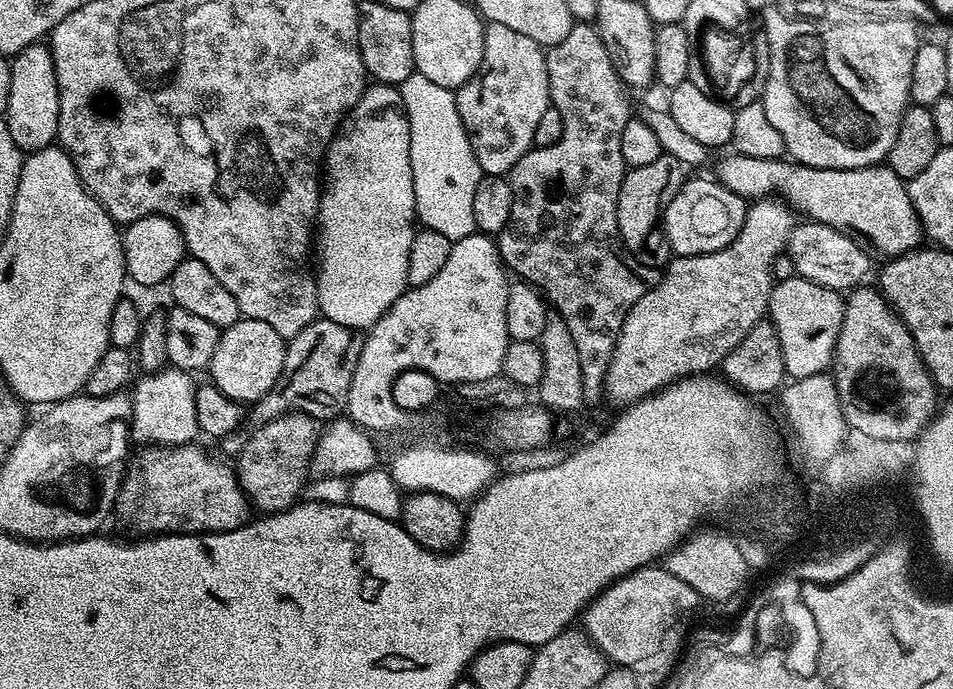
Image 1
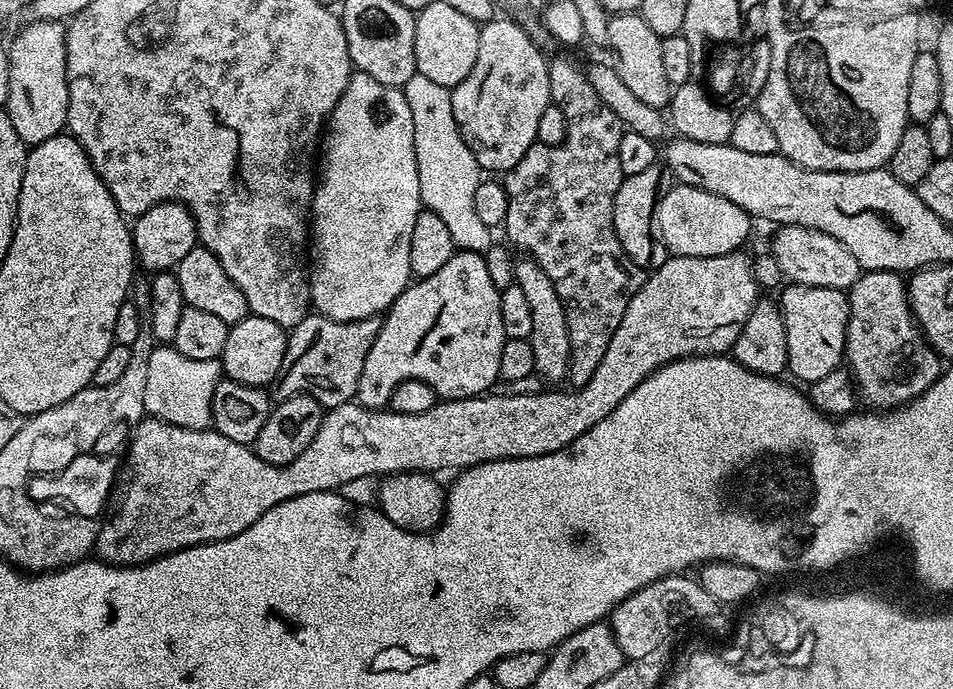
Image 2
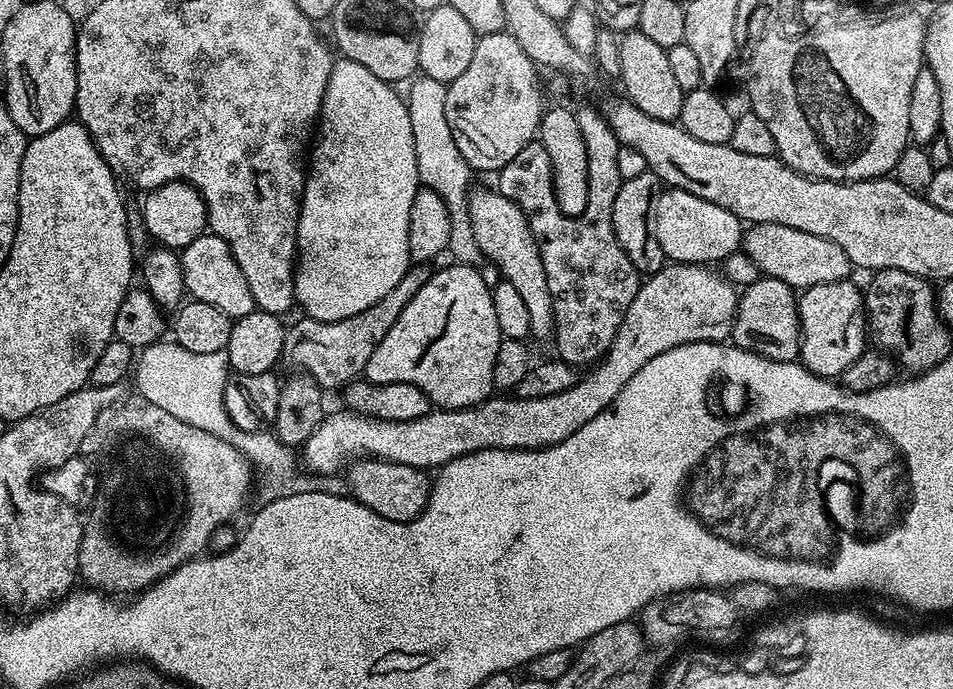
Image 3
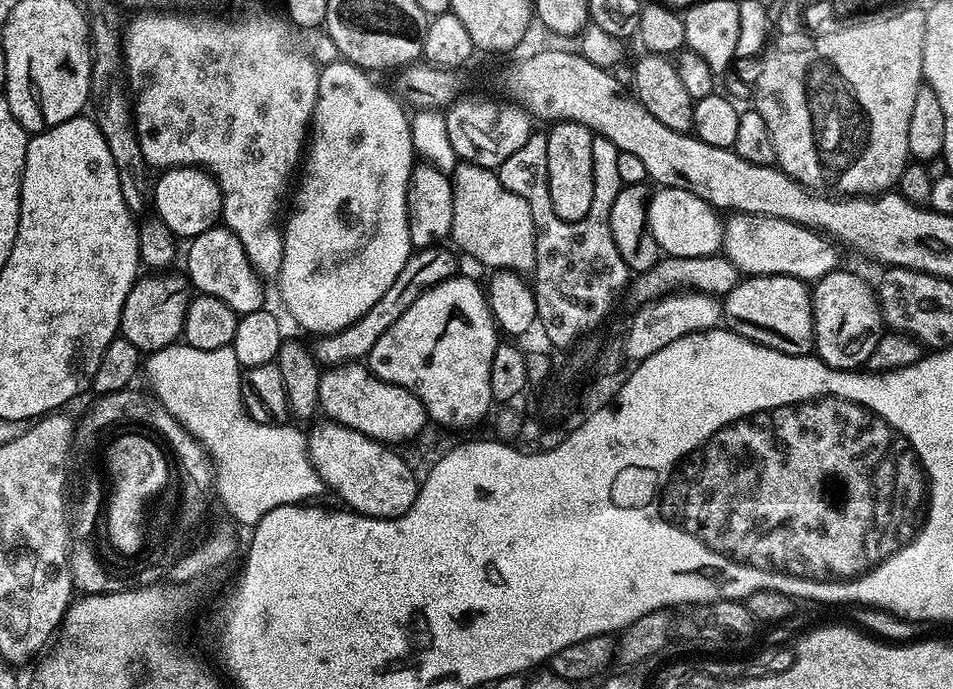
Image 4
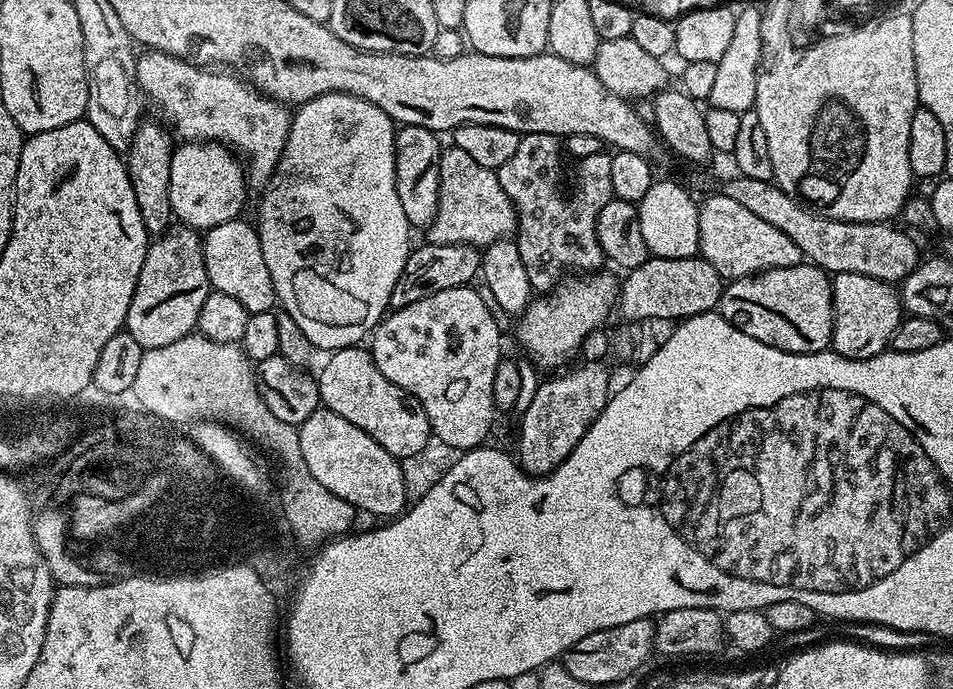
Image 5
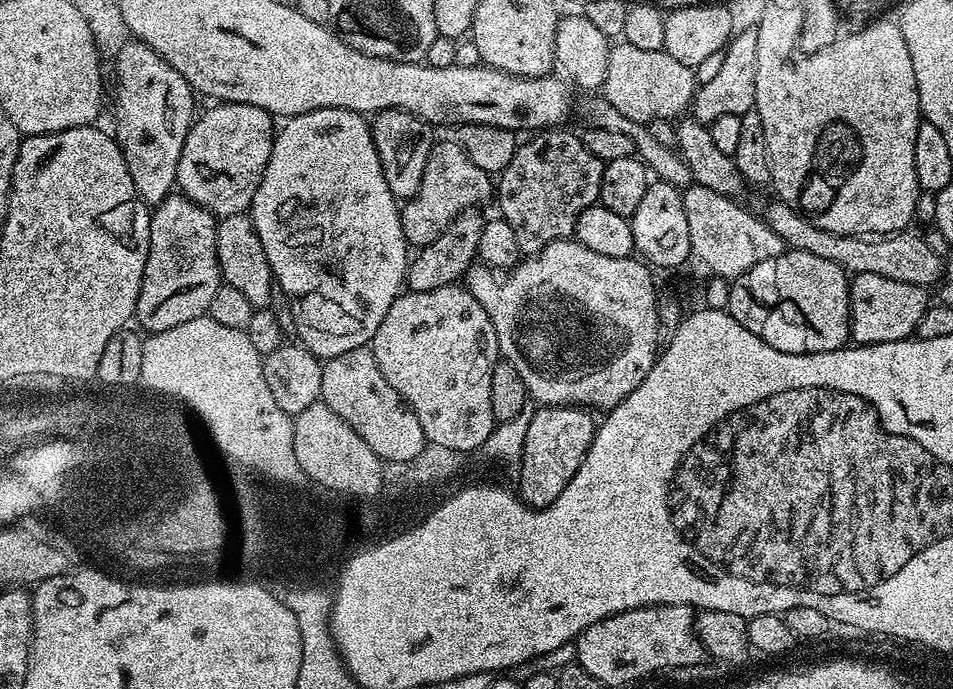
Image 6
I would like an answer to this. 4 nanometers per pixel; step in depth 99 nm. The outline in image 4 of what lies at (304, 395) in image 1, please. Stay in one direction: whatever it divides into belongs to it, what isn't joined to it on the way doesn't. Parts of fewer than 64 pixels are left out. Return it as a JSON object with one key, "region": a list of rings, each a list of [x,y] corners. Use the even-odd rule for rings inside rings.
{"region":[[[437,246],[413,251],[412,255],[408,257],[406,266],[402,266],[402,274],[398,274],[398,278],[394,278],[390,290],[386,290],[386,294],[382,294],[382,298],[378,298],[378,302],[374,302],[374,306],[370,310],[366,310],[366,314],[362,314],[362,318],[358,318],[358,322],[346,326],[341,332],[321,335],[317,339],[320,341],[314,344],[316,359],[320,361],[321,365],[331,366],[363,361],[367,357],[368,351],[374,346],[374,342],[378,342],[378,338],[382,338],[382,334],[386,334],[386,330],[390,330],[390,326],[394,326],[394,322],[398,322],[398,318],[402,318],[402,314],[406,314],[406,310],[410,310],[410,306],[414,306],[414,302],[426,289],[438,286],[457,275],[457,253],[455,251],[447,252],[446,249],[447,247]]]}

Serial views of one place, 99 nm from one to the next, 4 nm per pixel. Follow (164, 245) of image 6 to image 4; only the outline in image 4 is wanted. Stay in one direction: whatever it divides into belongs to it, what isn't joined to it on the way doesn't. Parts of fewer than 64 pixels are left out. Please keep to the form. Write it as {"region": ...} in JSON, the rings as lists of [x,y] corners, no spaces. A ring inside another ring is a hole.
{"region":[[[168,270],[163,274],[141,275],[122,306],[119,335],[129,340],[141,354],[162,350],[181,339],[186,310],[194,292],[187,275],[175,276],[173,272]]]}

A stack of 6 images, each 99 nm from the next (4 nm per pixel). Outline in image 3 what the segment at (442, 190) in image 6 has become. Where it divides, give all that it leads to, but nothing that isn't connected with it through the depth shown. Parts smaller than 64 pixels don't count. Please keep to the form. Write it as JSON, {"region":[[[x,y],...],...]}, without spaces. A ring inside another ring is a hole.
{"region":[[[488,186],[488,188],[476,188],[473,187],[471,191],[468,193],[468,213],[470,214],[470,226],[474,230],[474,238],[478,242],[478,246],[482,250],[482,254],[484,255],[484,260],[490,262],[493,260],[496,263],[496,268],[501,273],[499,274],[503,279],[508,280],[510,282],[510,286],[514,286],[514,290],[518,290],[518,294],[522,294],[522,302],[526,302],[526,310],[530,310],[530,333],[533,337],[537,336],[538,339],[544,340],[553,335],[556,330],[556,323],[554,322],[554,302],[550,298],[550,286],[546,286],[546,270],[542,270],[542,254],[538,250],[538,242],[534,238],[534,234],[530,230],[530,226],[528,225],[528,219],[526,218],[526,214],[524,211],[520,209],[519,206],[513,202],[510,198],[506,198],[502,195],[502,193],[496,191],[495,187]]]}

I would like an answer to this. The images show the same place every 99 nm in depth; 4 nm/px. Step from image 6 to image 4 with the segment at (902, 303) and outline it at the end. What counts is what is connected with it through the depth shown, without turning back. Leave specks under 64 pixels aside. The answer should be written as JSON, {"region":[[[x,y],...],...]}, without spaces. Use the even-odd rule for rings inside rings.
{"region":[[[833,270],[811,285],[812,294],[812,329],[816,335],[814,352],[819,359],[831,368],[856,370],[867,365],[870,354],[874,354],[874,346],[878,346],[878,338],[886,331],[884,315],[880,312],[880,301],[877,293],[856,272],[840,272]]]}

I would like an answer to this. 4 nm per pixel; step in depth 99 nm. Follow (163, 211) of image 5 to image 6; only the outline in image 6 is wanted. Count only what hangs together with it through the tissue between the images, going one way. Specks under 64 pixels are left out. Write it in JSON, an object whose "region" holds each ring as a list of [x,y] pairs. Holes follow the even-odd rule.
{"region":[[[125,39],[114,60],[116,80],[120,83],[116,92],[114,139],[126,158],[134,190],[145,204],[155,206],[173,195],[176,188],[178,158],[182,158],[182,142],[186,142],[186,134],[198,112],[197,97],[186,78],[141,40]]]}

